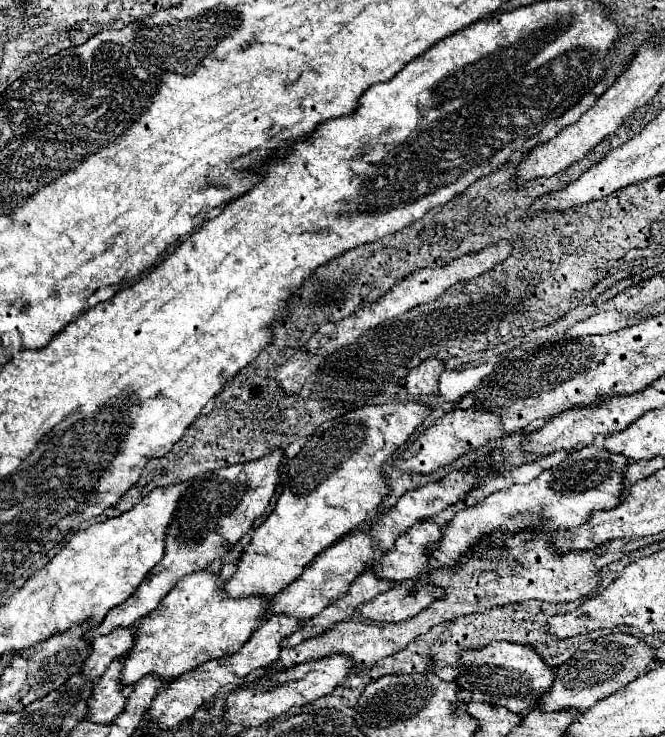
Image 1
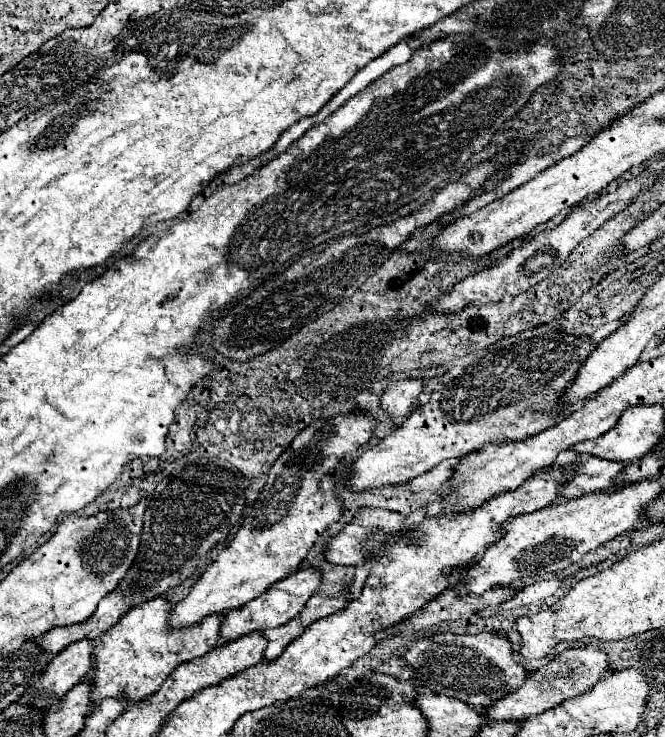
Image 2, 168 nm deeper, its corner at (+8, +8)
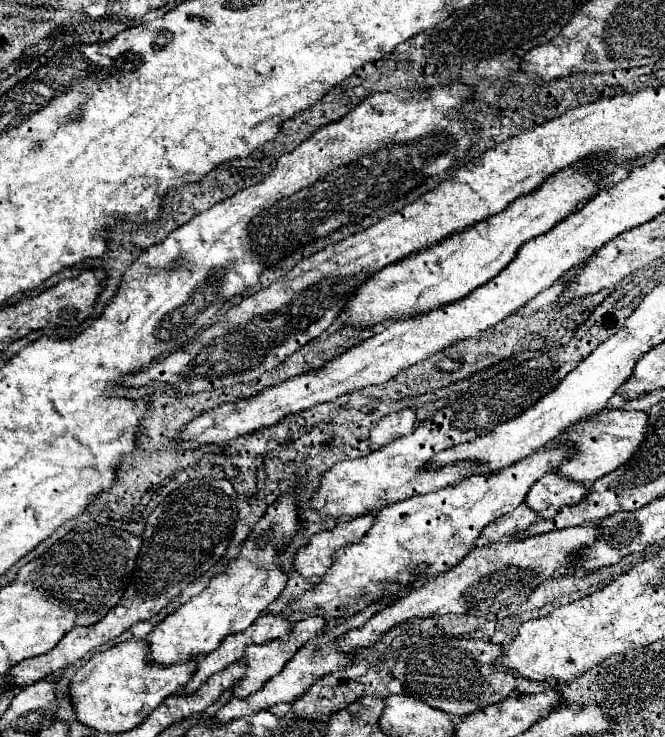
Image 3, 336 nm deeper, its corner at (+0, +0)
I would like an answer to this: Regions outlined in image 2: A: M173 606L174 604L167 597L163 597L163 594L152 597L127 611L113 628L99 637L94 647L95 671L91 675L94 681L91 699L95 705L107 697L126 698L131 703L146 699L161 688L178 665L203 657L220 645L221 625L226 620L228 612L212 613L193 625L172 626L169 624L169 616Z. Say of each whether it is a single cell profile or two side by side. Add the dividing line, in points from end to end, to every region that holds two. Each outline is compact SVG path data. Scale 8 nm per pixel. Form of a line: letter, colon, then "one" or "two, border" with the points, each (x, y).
A: one

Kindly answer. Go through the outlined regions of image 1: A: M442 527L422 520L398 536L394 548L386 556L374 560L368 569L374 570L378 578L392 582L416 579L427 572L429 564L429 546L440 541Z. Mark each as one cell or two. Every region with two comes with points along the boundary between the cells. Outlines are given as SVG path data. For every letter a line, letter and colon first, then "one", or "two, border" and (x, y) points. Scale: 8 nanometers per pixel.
A: one

